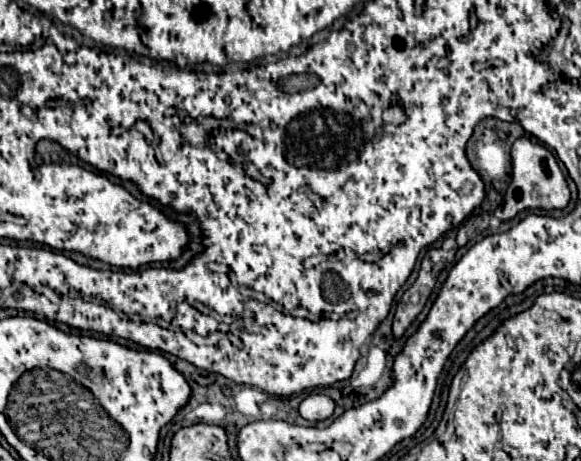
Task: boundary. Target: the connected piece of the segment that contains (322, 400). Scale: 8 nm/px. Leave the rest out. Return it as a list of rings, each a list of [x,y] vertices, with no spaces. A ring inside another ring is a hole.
[[[307,395],[299,405],[299,413],[307,421],[323,421],[333,415],[333,407],[333,399],[327,395]]]

